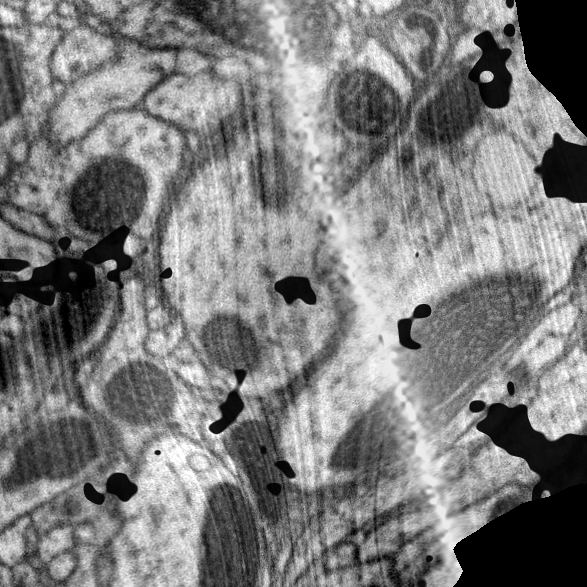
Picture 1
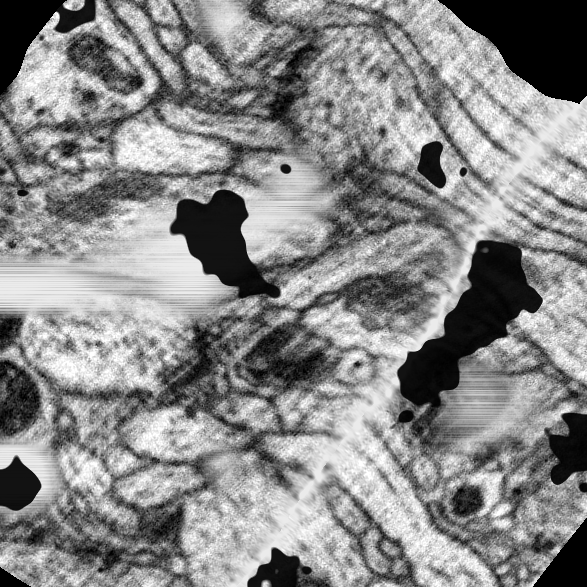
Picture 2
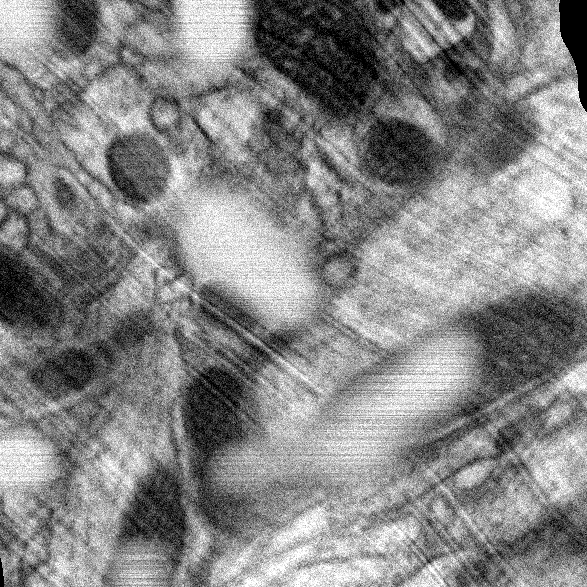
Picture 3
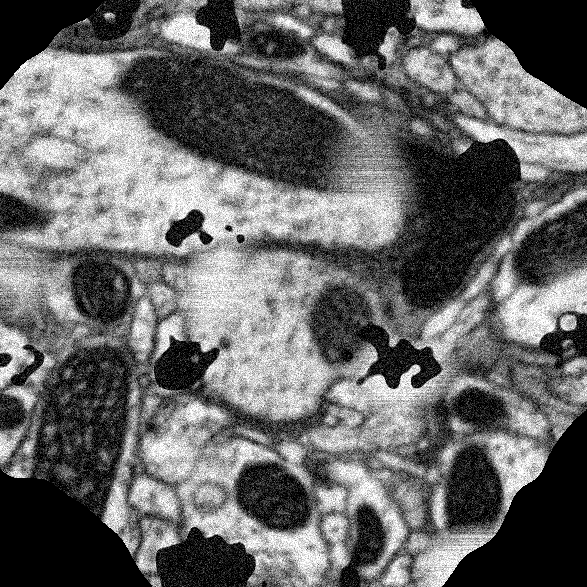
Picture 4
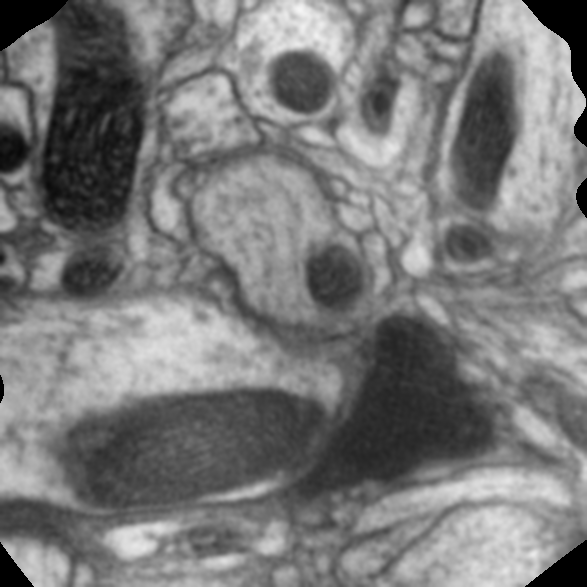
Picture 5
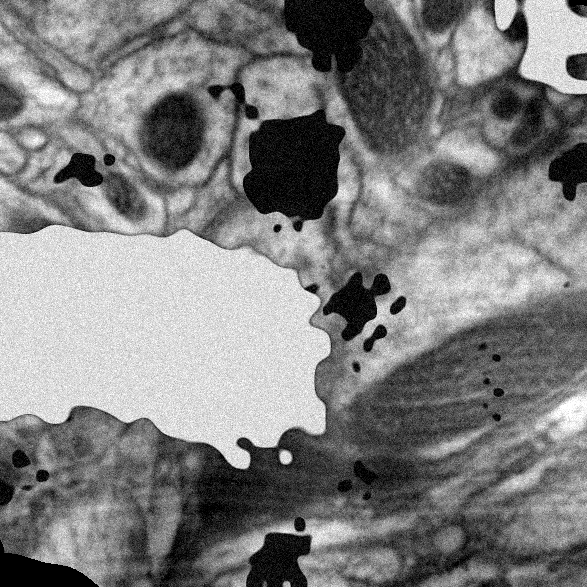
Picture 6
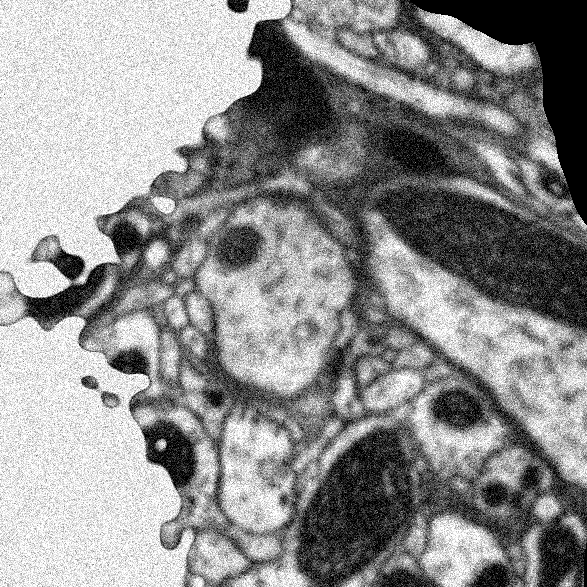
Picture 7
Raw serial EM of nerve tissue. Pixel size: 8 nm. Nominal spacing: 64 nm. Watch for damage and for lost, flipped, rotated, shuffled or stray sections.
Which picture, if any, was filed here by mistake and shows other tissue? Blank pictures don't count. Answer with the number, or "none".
2

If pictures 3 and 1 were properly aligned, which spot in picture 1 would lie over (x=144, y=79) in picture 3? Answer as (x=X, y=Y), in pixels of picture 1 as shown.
(x=88, y=103)

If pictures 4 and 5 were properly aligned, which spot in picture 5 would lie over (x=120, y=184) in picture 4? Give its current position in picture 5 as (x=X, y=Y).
(x=113, y=348)

